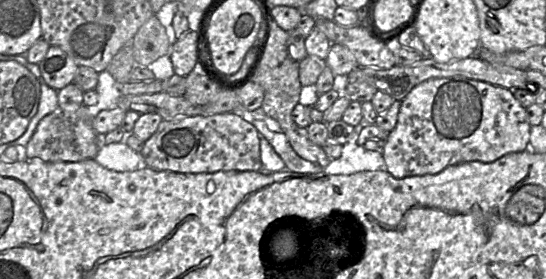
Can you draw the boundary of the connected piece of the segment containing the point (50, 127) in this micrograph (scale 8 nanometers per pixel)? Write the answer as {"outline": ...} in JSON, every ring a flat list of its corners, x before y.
{"outline":[[87,106,67,111,57,107,38,124,34,134,26,145,26,158,38,158,45,162,78,162,94,159,100,148,100,138,92,126,94,118,87,115]]}

